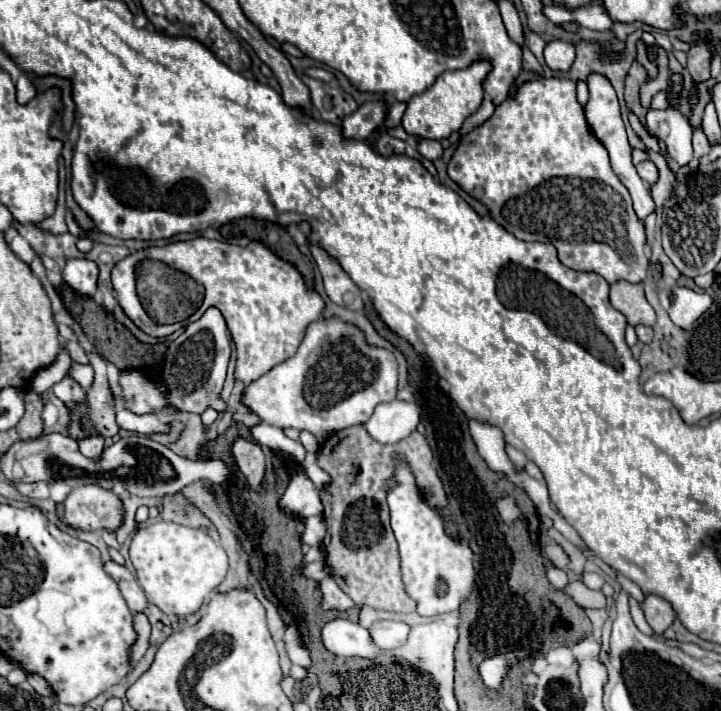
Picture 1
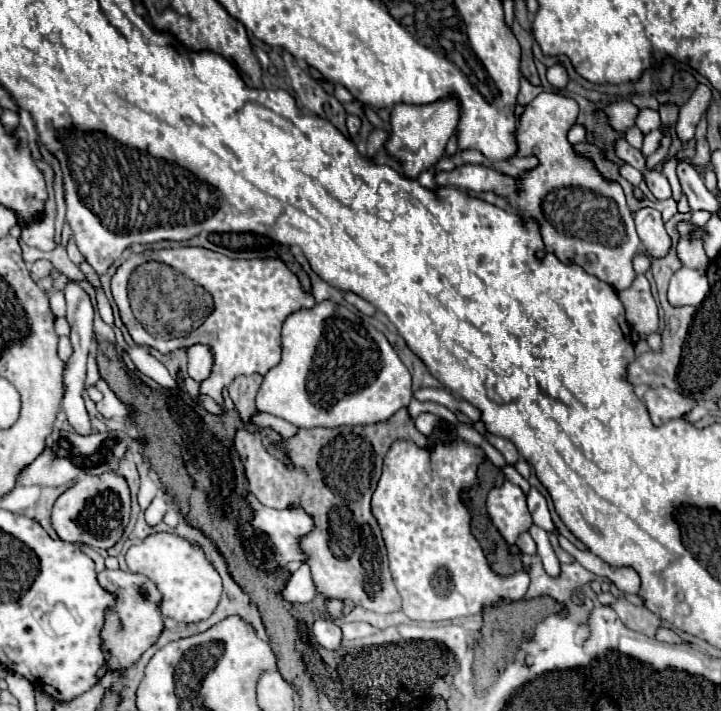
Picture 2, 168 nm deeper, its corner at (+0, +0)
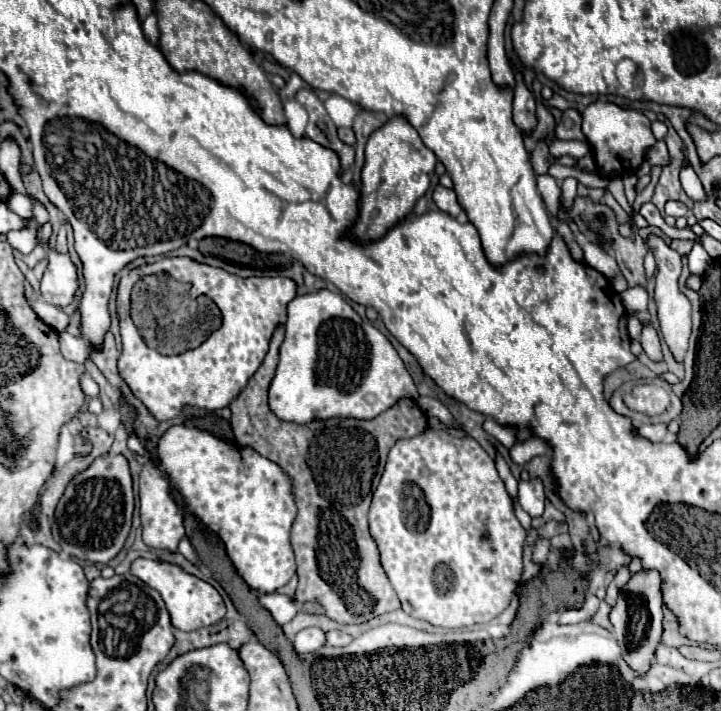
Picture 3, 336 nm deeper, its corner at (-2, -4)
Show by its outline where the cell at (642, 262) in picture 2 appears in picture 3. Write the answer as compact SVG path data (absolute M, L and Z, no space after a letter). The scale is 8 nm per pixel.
M629 287L621 293L621 301L627 313L635 313L643 325L649 325L649 311L647 311L647 291L643 287Z

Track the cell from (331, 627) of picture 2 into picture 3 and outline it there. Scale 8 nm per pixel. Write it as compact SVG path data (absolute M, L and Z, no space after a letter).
M319 627L303 629L295 635L293 647L297 653L313 653L325 645L325 633Z

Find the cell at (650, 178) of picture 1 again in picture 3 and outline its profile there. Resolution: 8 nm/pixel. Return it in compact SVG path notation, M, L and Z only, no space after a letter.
M669 201L667 205L665 205L665 213L667 215L671 215L671 217L687 217L687 207L683 205L683 203L679 203L679 201Z

